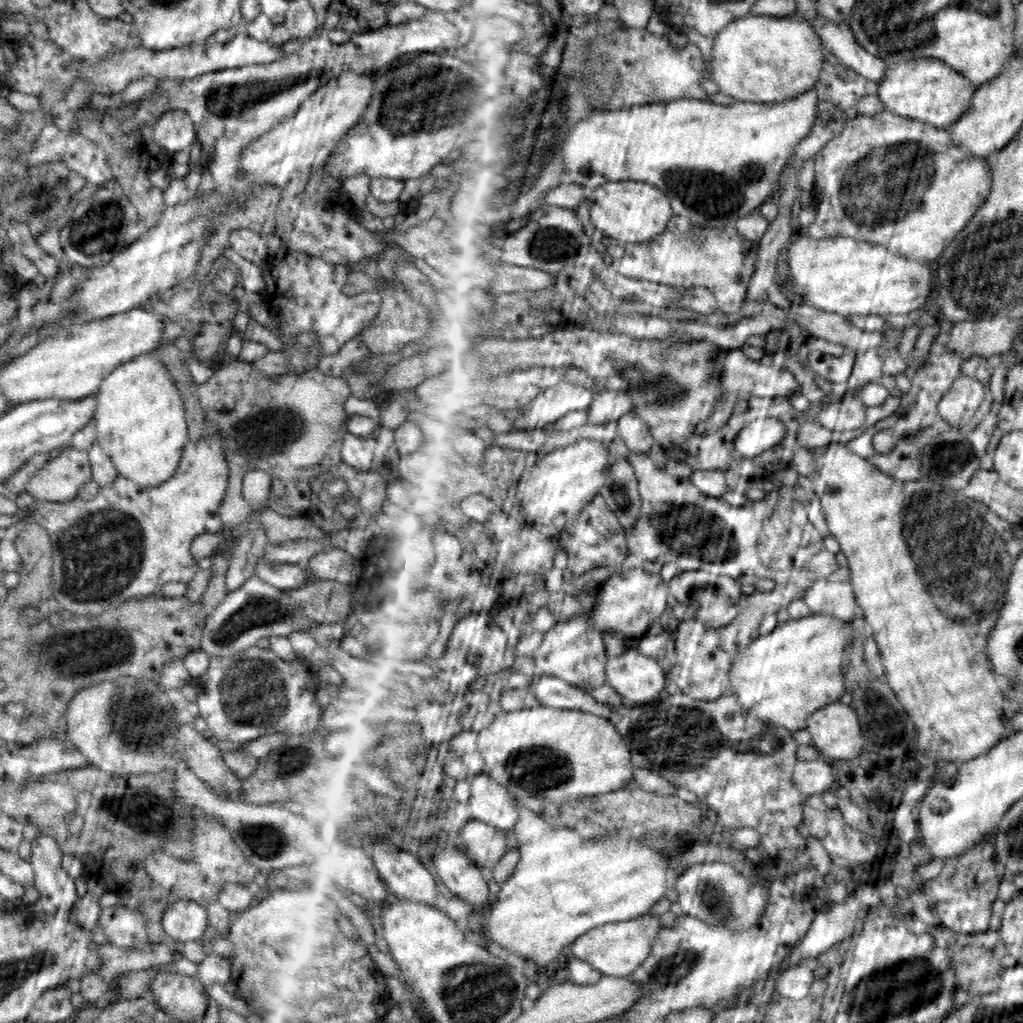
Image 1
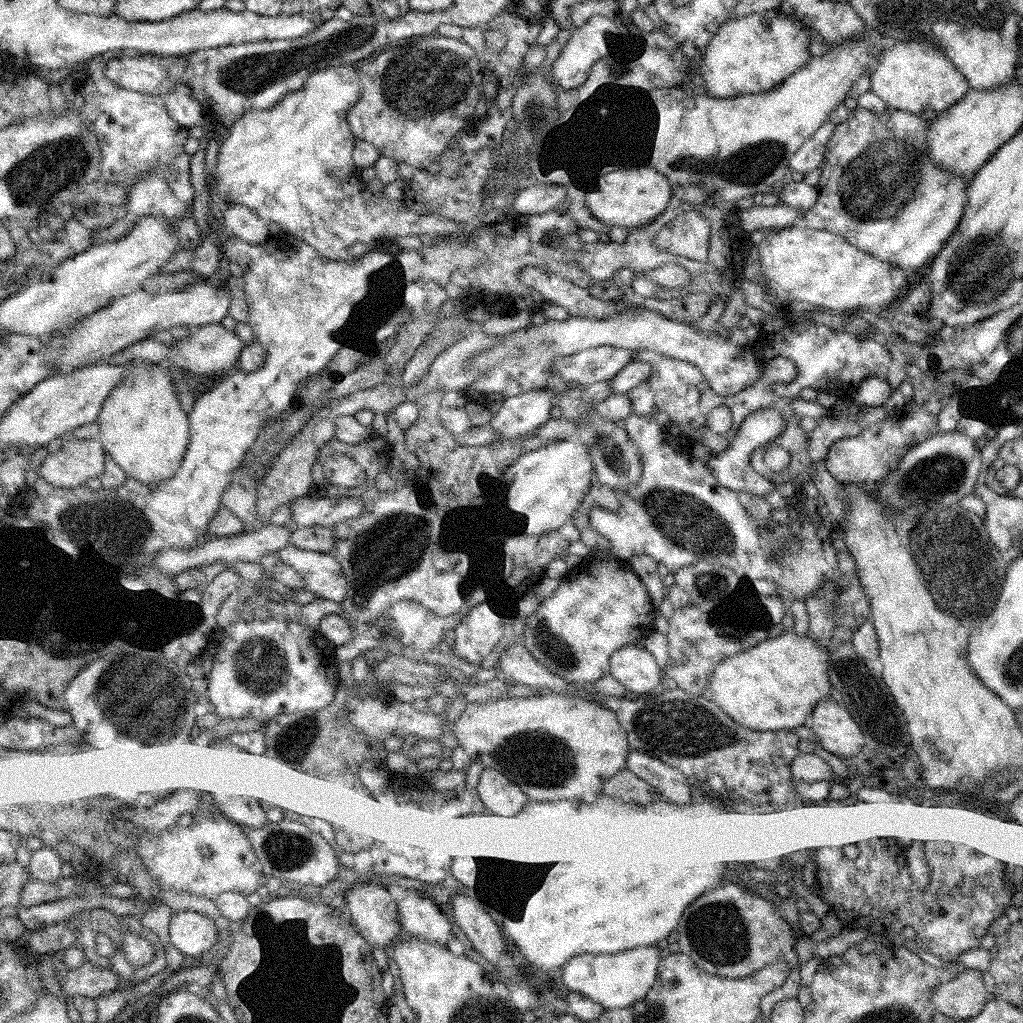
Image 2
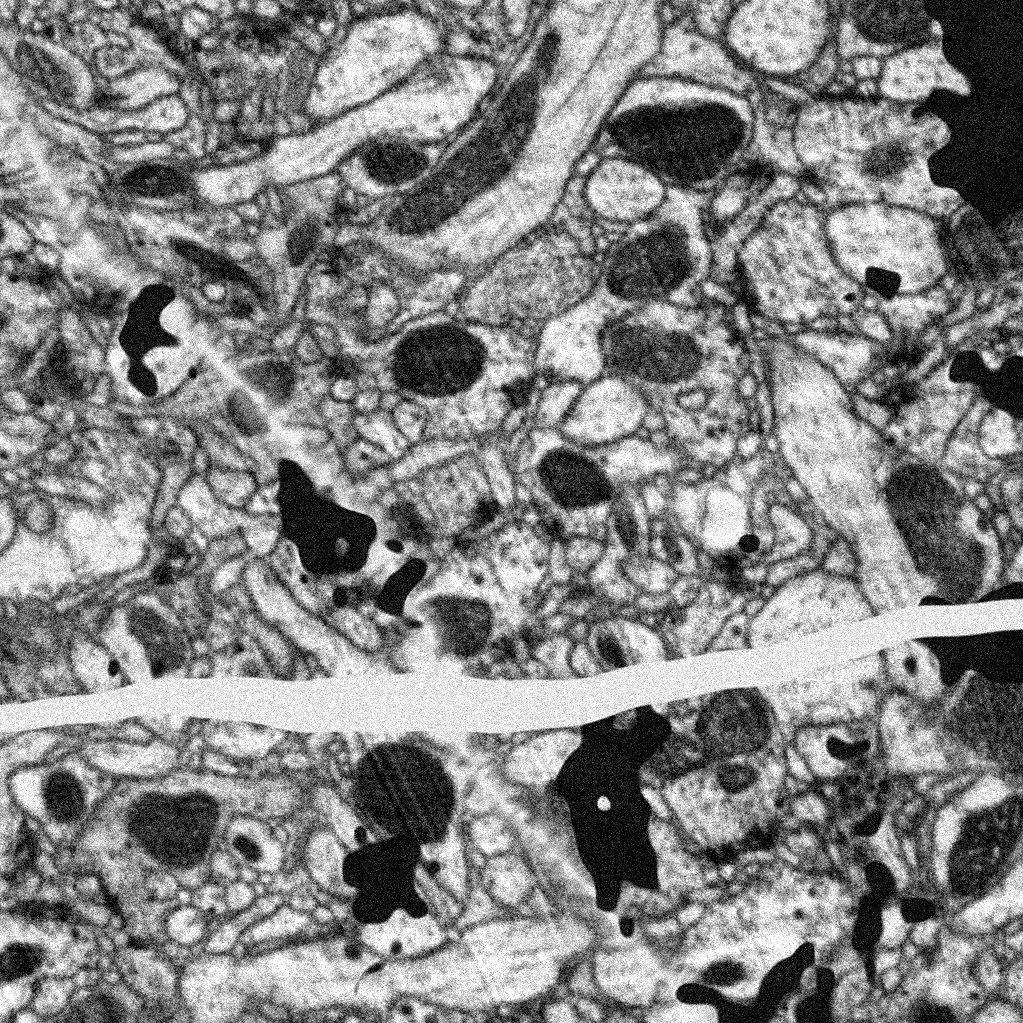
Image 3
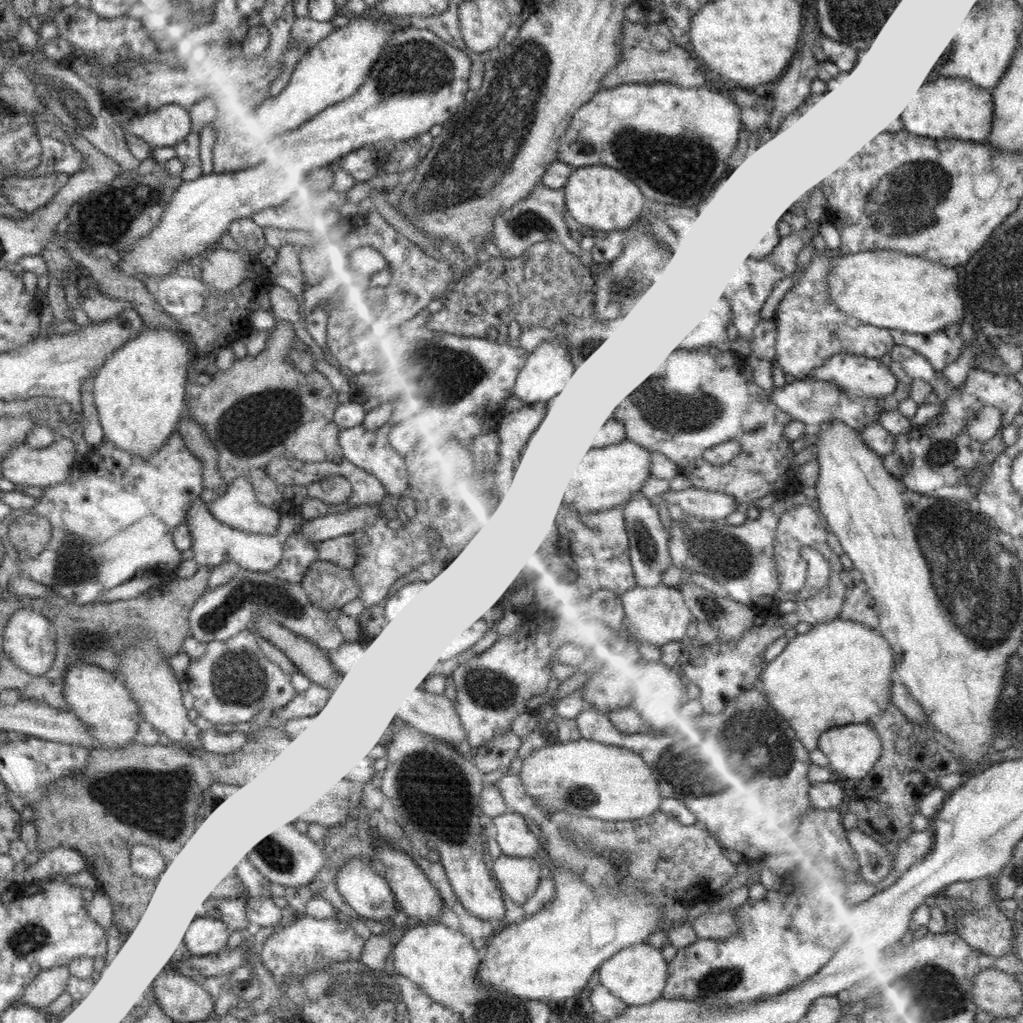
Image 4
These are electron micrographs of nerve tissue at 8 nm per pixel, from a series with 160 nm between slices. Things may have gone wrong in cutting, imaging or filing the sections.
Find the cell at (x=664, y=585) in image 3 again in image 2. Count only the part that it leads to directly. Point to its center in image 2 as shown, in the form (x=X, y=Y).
(x=601, y=605)

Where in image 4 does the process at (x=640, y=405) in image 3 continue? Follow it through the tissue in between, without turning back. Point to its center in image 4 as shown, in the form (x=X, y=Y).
(x=607, y=477)

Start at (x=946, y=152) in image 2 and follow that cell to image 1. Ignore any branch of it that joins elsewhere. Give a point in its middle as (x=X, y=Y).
(x=998, y=108)

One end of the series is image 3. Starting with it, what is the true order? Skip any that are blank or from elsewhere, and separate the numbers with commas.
3, 4, 1, 2

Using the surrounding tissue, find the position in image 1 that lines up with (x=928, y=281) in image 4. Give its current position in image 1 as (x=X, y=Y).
(x=910, y=262)

